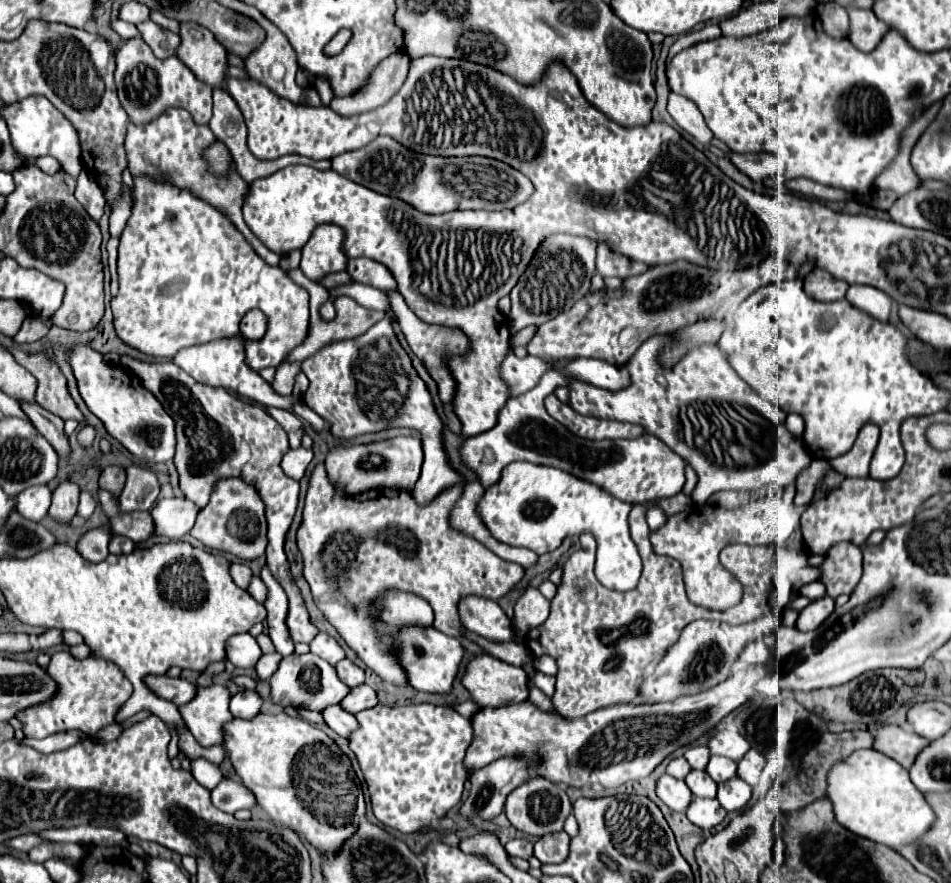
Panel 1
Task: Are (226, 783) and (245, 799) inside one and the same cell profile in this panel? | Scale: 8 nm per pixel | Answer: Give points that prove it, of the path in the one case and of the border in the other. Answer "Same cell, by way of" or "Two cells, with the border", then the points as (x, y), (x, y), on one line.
Same cell, by way of (236, 791)

